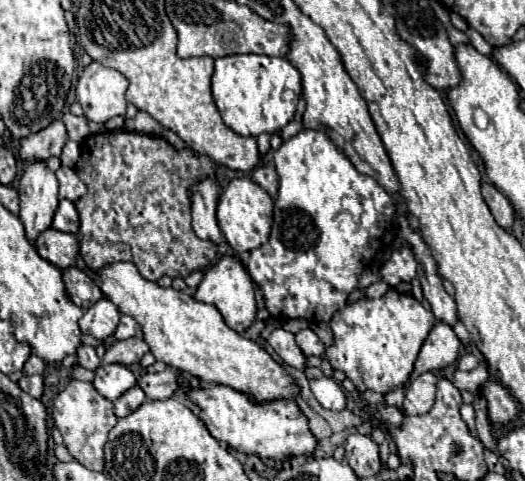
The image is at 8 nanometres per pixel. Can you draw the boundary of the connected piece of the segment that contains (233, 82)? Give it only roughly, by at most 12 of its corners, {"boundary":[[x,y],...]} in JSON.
{"boundary":[[286,58],[214,60],[228,128],[258,136],[296,112],[302,76]]}

